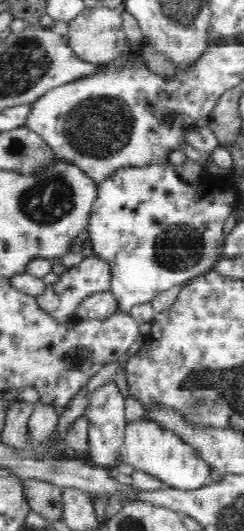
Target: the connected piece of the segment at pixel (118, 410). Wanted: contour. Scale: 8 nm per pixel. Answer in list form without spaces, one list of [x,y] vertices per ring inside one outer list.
[[[114,381],[98,387],[89,396],[85,416],[88,420],[91,453],[91,460],[88,462],[92,466],[107,468],[109,465],[117,464],[116,455],[118,455],[119,447],[124,443],[125,427],[128,424],[124,416],[124,401],[126,401],[126,397],[120,393],[120,389]]]

